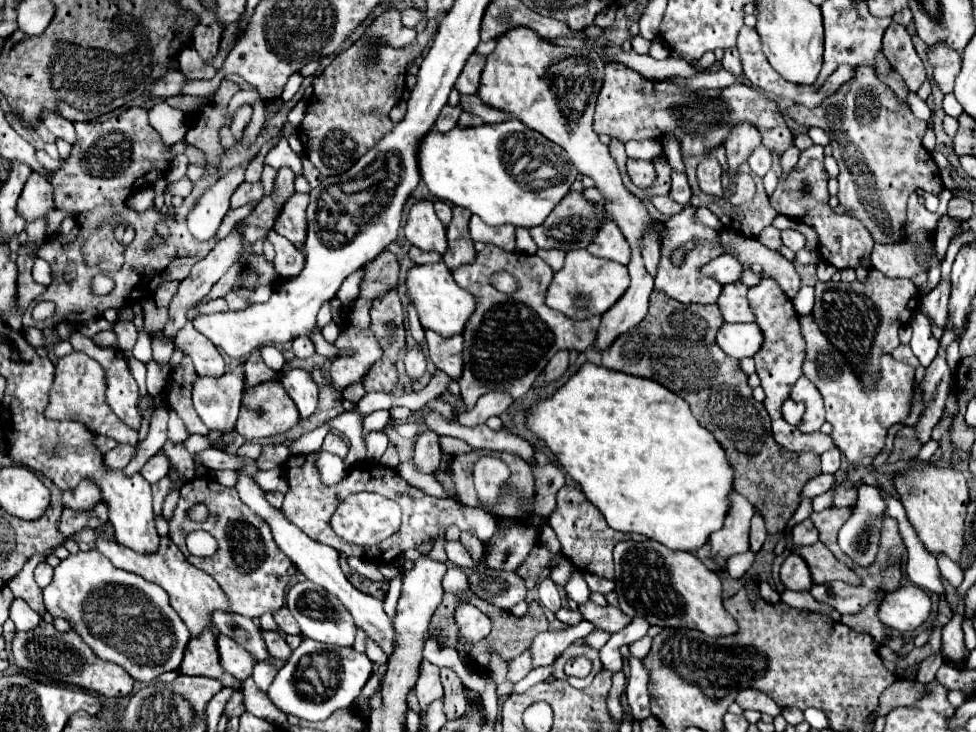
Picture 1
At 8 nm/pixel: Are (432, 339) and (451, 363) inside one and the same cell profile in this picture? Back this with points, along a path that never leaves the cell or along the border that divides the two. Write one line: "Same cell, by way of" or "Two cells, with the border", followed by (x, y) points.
Same cell, by way of (440, 352)

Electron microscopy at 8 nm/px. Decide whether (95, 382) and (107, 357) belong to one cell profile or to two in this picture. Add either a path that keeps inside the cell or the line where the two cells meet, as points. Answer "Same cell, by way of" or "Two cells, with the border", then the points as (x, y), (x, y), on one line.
Two cells, with the border (74, 351), (81, 351), (87, 354), (87, 356), (99, 362), (105, 369), (106, 401), (109, 403), (110, 409), (113, 409), (117, 416)

